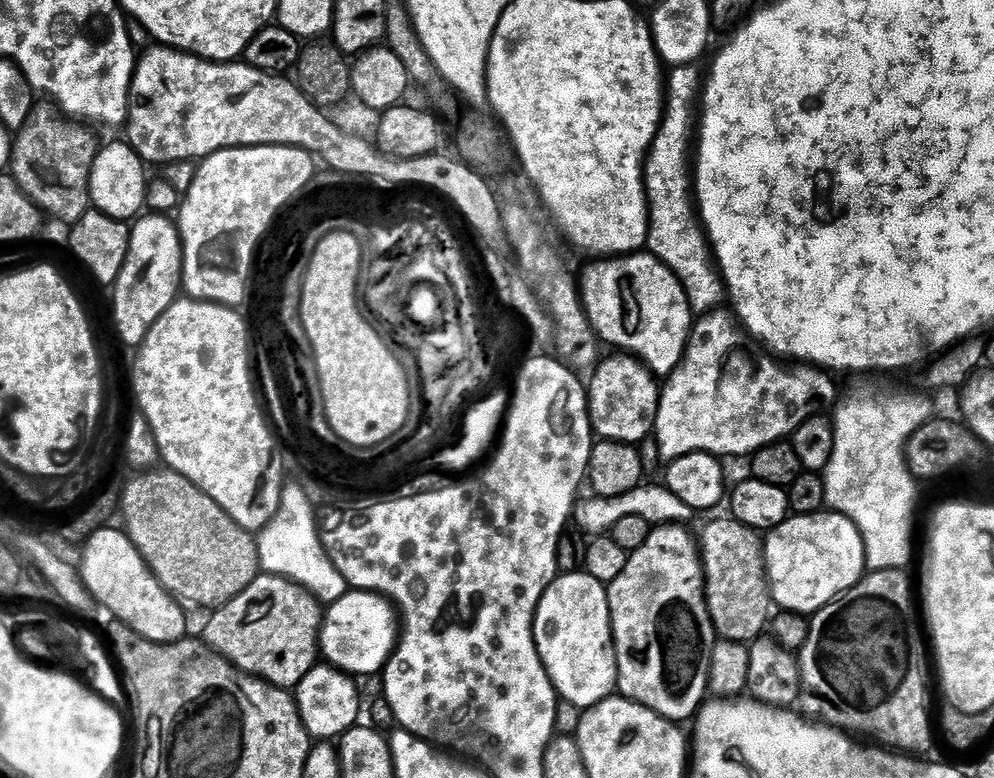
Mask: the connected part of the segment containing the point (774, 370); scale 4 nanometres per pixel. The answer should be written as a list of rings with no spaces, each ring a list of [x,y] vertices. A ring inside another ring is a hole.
[[[713,310],[701,315],[693,323],[682,362],[667,376],[660,388],[654,444],[658,452],[660,448],[665,461],[677,460],[682,454],[691,452],[709,452],[717,458],[751,457],[759,448],[791,437],[794,429],[802,426],[802,422],[812,416],[835,409],[841,399],[839,386],[828,377],[831,375],[825,369],[803,362],[788,366],[792,368],[783,368],[780,365],[783,363],[775,355],[759,347],[751,348],[748,345],[750,337],[744,325],[735,315],[725,312]]]

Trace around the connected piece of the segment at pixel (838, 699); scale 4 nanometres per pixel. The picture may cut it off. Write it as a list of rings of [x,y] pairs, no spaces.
[[[898,568],[869,571],[853,588],[811,613],[808,637],[798,651],[803,689],[798,704],[809,717],[833,728],[861,737],[873,736],[876,739],[873,741],[900,754],[924,754],[920,752],[931,750],[932,732],[934,736],[934,712],[928,709],[930,656],[924,653],[926,640],[920,637],[922,624],[916,621],[918,608],[912,605],[912,584],[908,574]]]

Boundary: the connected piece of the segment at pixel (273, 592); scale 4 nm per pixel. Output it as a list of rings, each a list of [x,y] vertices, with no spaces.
[[[261,574],[242,594],[221,604],[204,624],[202,639],[233,666],[270,684],[295,686],[318,663],[322,604],[307,588],[284,576]]]

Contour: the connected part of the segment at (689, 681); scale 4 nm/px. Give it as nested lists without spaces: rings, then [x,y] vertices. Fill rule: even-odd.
[[[678,524],[653,527],[646,542],[630,553],[626,570],[622,570],[622,574],[607,585],[612,641],[616,644],[616,686],[619,695],[677,722],[691,721],[709,695],[710,654],[712,645],[718,639],[704,597],[704,566],[700,563],[700,549],[693,533],[691,536],[688,530]]]

